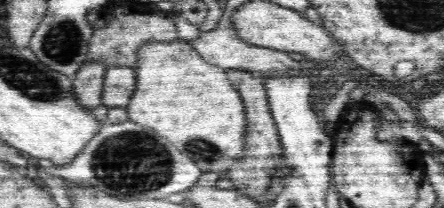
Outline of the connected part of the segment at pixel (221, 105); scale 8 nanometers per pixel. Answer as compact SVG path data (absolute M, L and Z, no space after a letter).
M176 40L144 42L136 50L136 89L128 103L129 120L152 129L165 137L183 155L200 166L201 171L214 171L222 175L233 159L239 158L244 145L244 106L239 93L228 81L226 69L207 62L189 42Z

